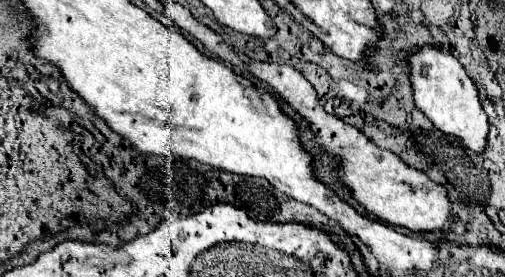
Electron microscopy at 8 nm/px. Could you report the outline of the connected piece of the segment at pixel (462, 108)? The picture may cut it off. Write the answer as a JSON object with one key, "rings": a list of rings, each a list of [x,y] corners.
{"rings":[[[436,47],[414,49],[408,57],[410,81],[414,89],[416,107],[446,135],[456,137],[462,147],[482,153],[488,145],[488,115],[480,103],[480,95],[472,79],[466,75],[464,67],[450,53]]]}

